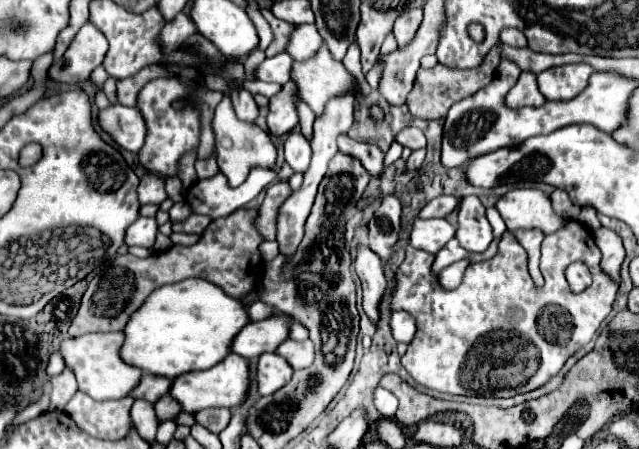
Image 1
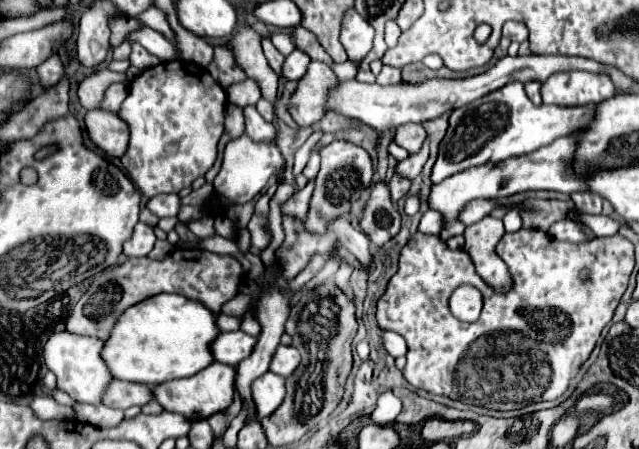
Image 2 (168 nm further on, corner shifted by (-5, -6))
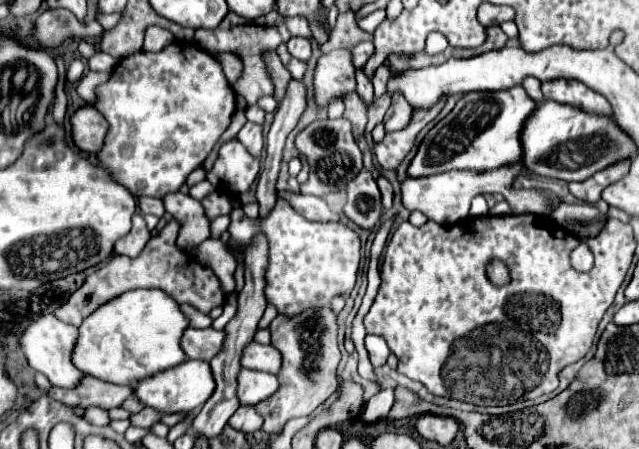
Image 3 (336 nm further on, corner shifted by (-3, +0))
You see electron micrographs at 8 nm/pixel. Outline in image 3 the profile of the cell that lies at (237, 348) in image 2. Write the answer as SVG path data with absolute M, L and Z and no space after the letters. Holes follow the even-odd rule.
M213 327L207 329L185 329L181 337L181 349L187 359L203 359L211 361L219 347L223 345L223 331L215 331Z

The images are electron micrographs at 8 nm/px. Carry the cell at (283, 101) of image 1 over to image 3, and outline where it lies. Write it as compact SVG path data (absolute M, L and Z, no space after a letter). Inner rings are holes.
M335 49L319 59L315 69L315 99L317 103L329 105L337 95L345 95L355 89L355 71L351 51Z

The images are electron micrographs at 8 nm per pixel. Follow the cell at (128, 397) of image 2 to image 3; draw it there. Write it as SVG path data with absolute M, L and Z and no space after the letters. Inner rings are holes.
M83 377L77 387L71 387L71 389L51 387L47 393L49 397L63 401L65 405L71 405L71 407L113 409L113 407L119 407L131 395L131 387L99 381L95 377Z

